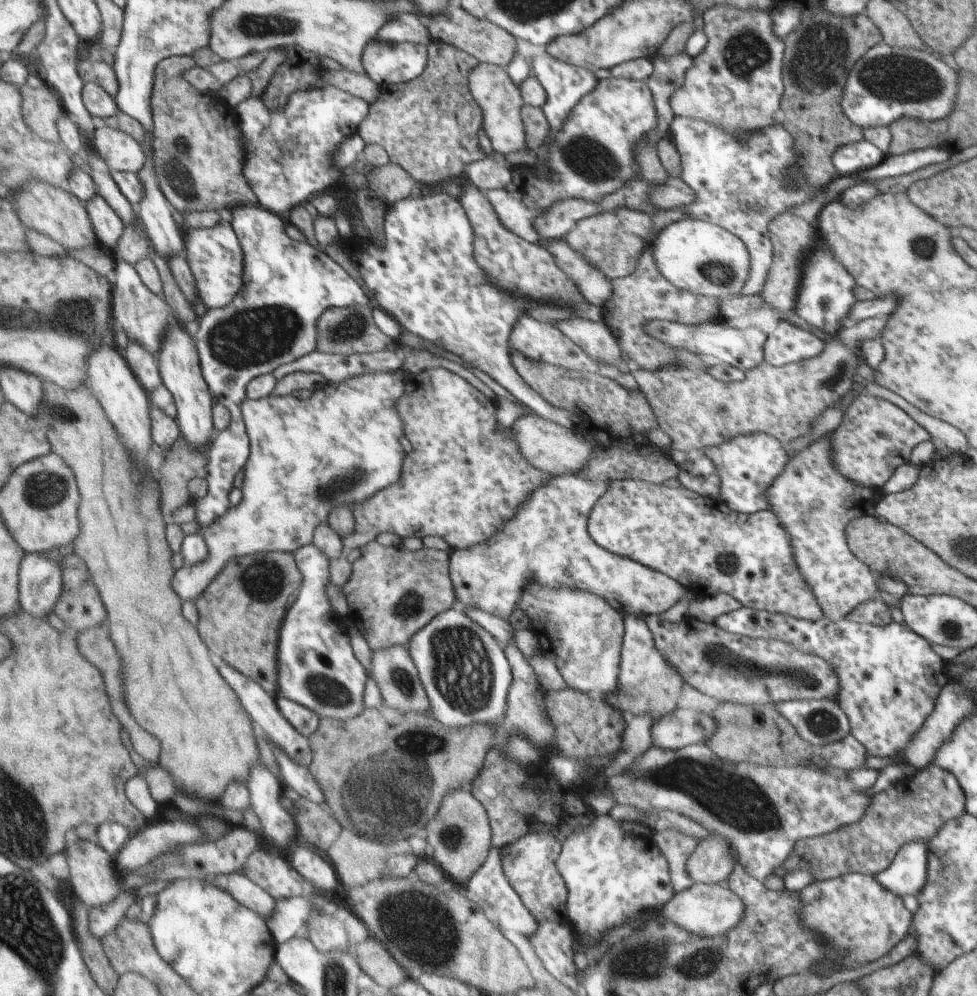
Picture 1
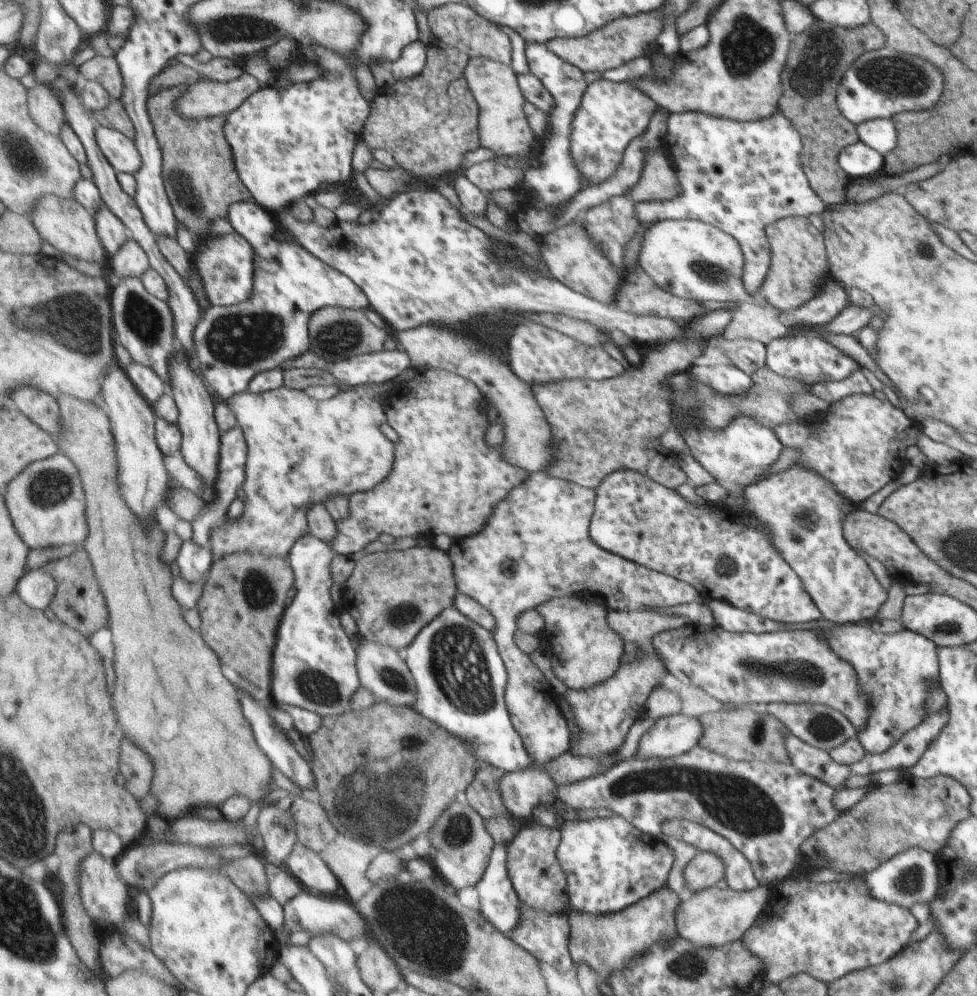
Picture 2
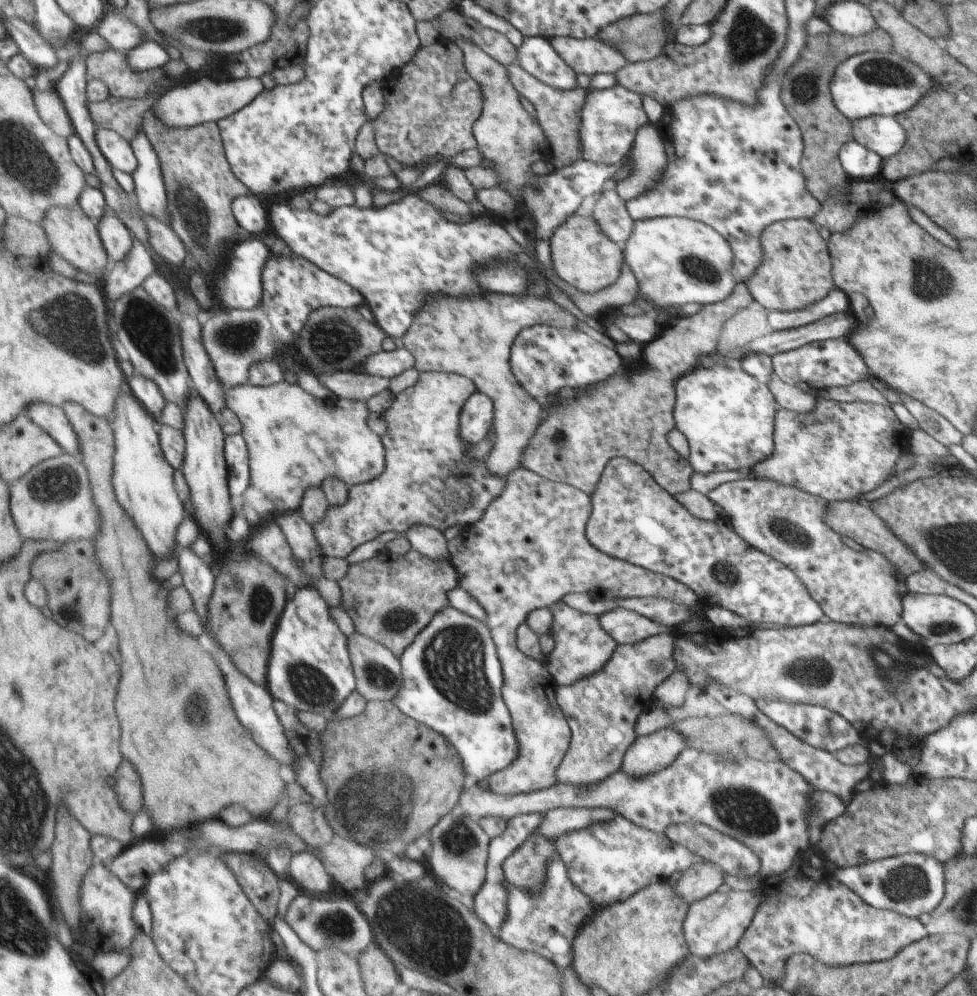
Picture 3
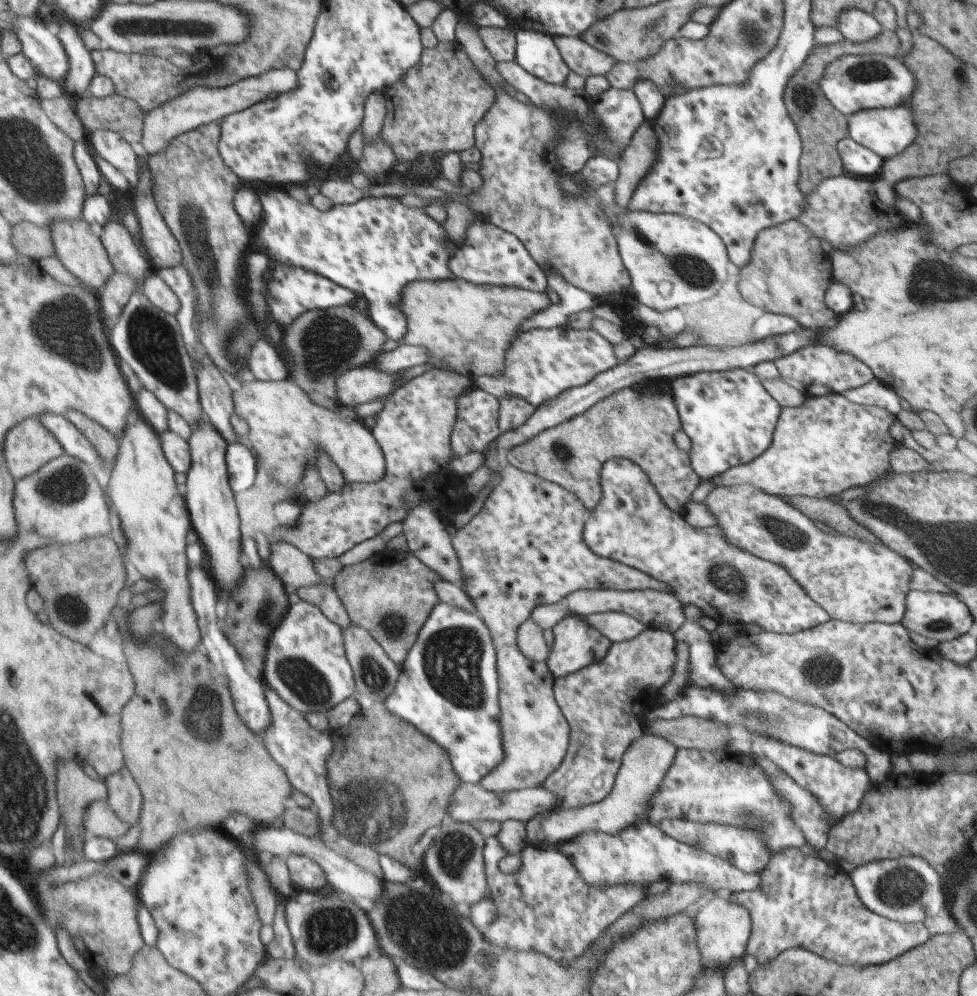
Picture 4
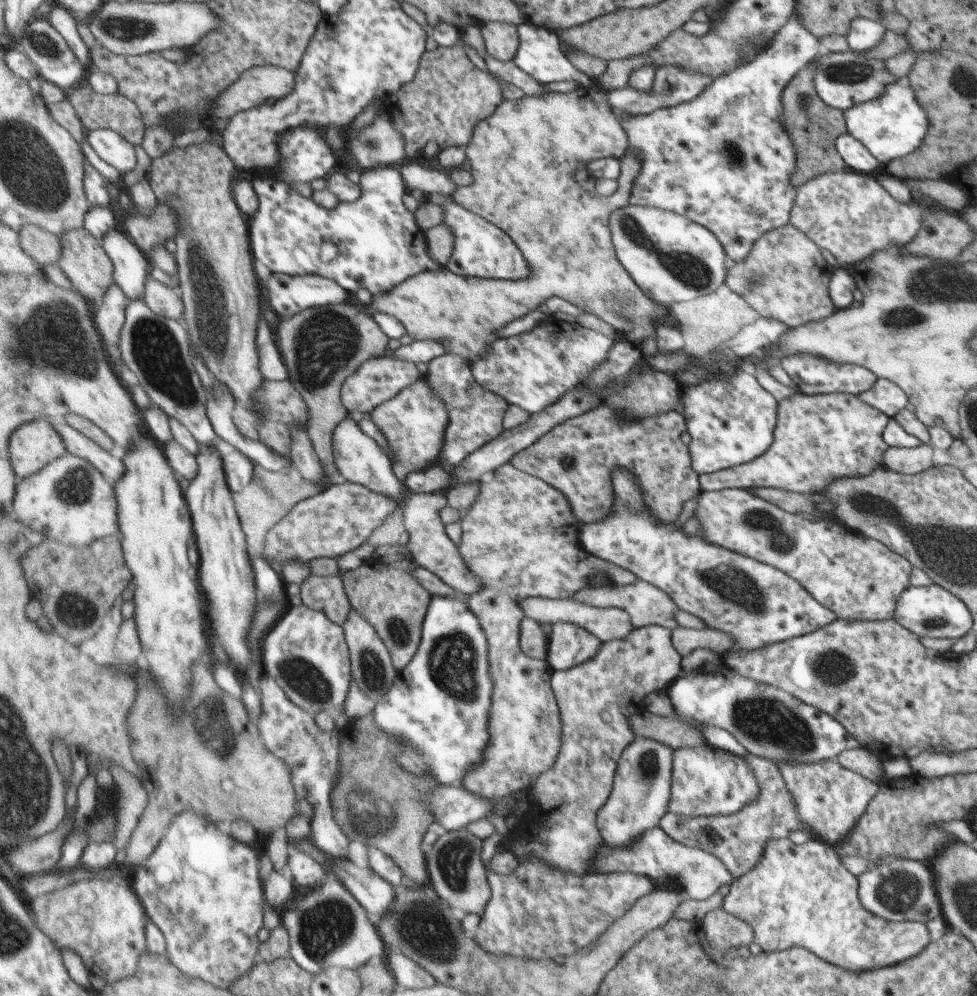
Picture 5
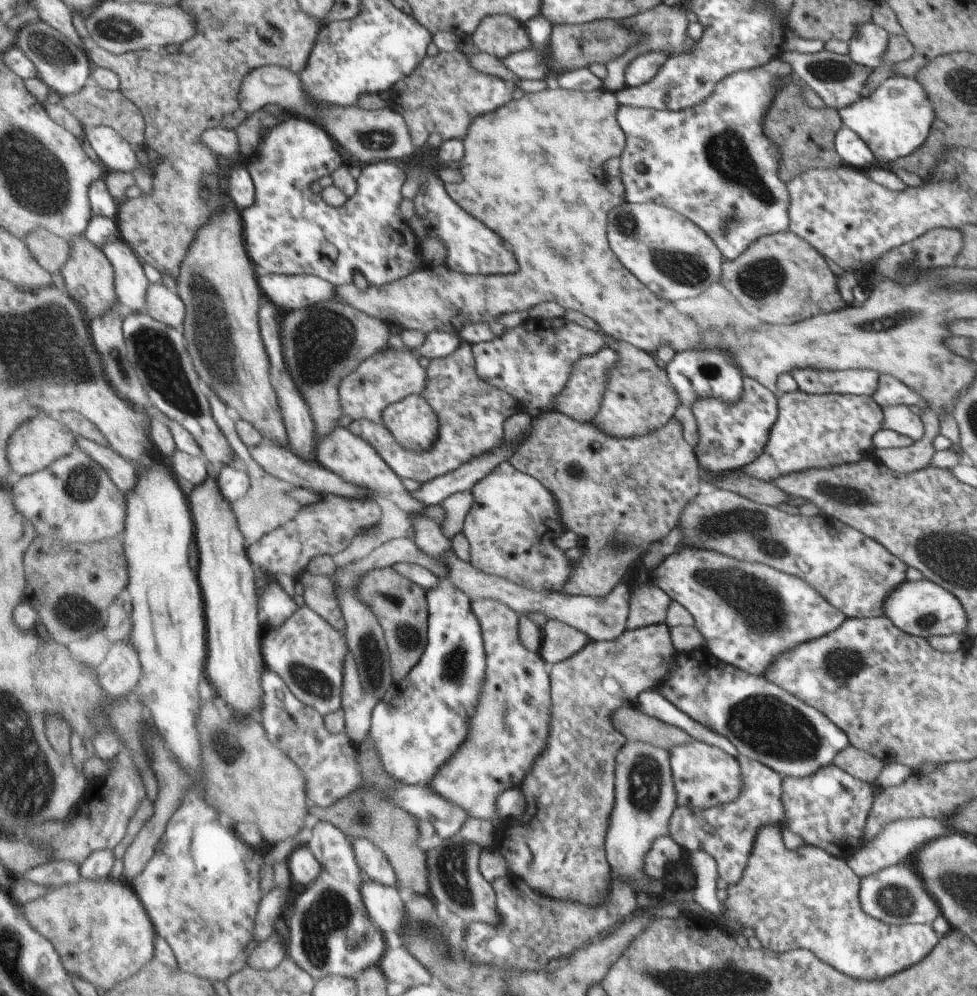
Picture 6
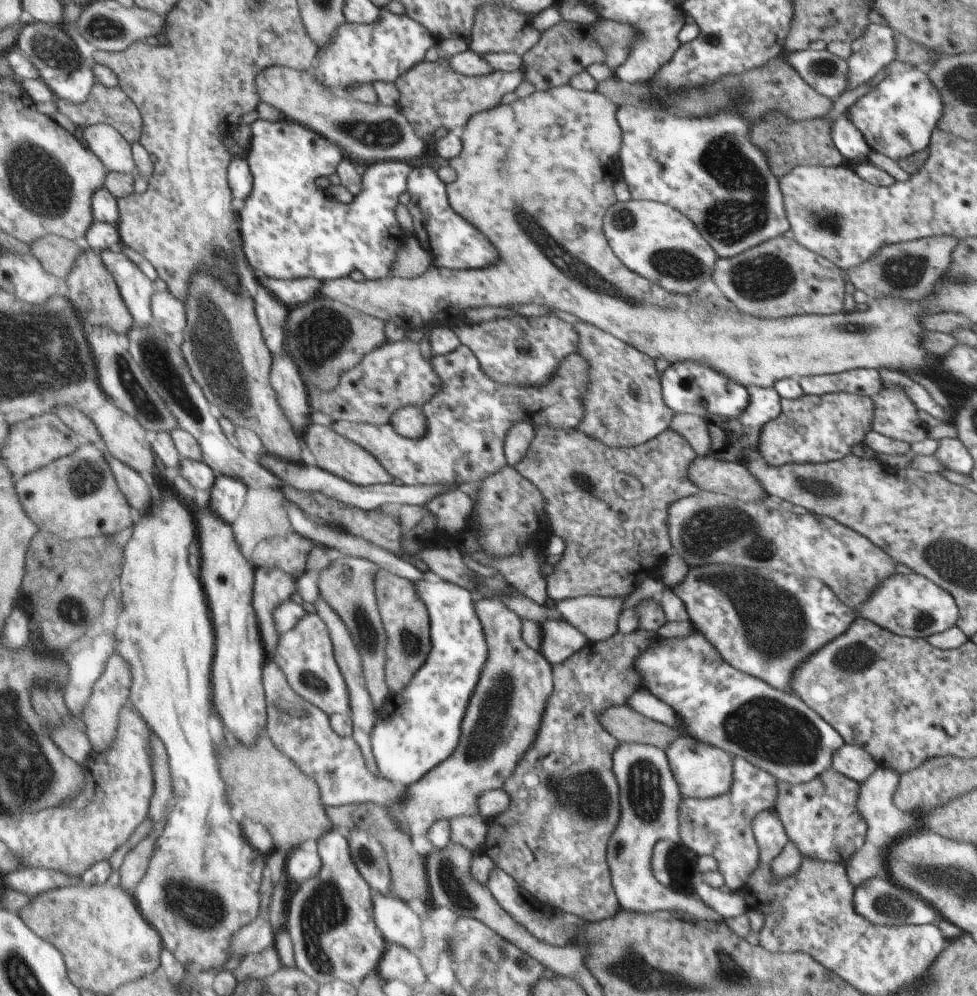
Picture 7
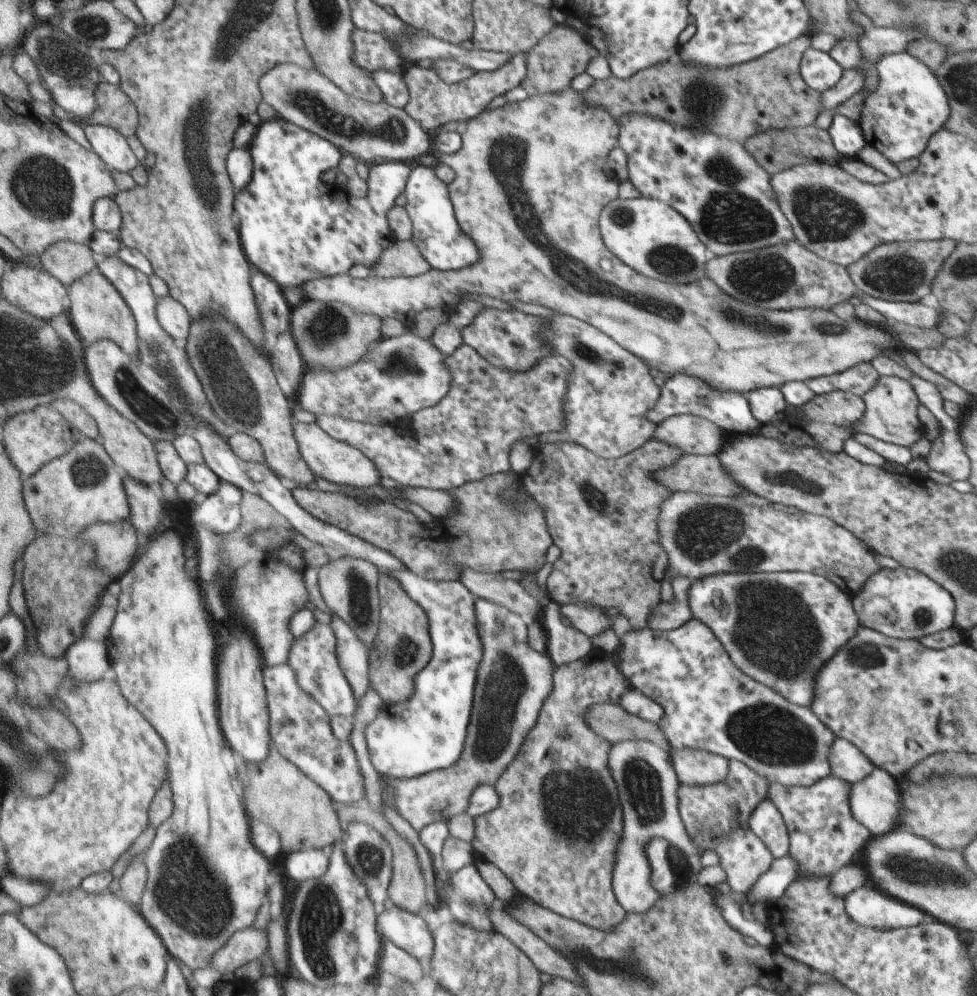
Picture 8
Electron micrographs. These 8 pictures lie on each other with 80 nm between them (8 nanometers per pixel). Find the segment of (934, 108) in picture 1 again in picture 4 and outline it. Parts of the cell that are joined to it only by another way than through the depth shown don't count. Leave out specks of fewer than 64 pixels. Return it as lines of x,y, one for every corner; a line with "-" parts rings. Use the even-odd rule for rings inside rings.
843,55
828,64
821,80
820,89
833,106
846,117
853,115
857,111
865,109
894,109
901,107
903,102
909,100
911,90
917,88
916,76
906,67
904,61
897,57
885,55

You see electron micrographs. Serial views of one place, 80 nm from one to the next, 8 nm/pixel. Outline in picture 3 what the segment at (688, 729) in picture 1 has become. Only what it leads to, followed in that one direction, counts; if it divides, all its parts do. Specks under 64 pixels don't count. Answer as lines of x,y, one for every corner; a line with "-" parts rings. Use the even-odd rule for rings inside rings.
670,722
663,728
635,738
623,758
621,771
633,776
647,776
668,764
687,748
686,738

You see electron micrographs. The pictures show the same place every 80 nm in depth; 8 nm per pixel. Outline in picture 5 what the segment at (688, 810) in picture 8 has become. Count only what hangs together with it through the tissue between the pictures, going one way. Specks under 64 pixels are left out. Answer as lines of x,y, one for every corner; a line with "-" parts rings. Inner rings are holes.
757,755
748,756
744,761
756,775
760,790
755,803
743,807
735,814
717,817
691,818
663,813
657,823
657,827
678,843
700,848
716,856
735,878
743,876
758,863
768,841
786,838
789,832
801,831
807,839
823,844
821,840
813,840
808,828
800,821
794,798
788,791
777,764

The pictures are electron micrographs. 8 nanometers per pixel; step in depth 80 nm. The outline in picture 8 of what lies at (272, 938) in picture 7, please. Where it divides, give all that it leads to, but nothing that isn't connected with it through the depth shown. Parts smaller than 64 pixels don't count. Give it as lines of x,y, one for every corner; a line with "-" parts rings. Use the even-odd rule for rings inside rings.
249,927
237,931
232,936
230,943
217,952
210,967
221,971
229,969
235,974
239,967
265,958
269,953
269,948
270,938
267,936
267,929

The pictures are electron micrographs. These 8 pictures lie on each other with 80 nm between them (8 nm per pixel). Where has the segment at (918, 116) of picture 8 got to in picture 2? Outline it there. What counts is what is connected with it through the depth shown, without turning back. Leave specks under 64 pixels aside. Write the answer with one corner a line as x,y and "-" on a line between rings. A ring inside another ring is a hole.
873,119
857,126
859,140
885,156
896,146
896,127
890,119

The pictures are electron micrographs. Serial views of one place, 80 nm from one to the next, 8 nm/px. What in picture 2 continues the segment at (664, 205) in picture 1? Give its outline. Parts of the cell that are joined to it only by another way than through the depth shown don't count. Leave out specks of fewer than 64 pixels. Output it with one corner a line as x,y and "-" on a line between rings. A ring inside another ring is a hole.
657,148
646,153
640,179
624,196
636,204
668,201
679,194
680,186
676,174
665,154

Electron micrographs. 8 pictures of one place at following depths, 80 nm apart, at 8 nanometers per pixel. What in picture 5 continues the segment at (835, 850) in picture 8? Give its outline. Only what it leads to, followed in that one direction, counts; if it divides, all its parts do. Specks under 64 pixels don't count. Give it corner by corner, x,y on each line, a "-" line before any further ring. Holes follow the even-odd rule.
834,759
812,763
779,761
777,766
788,791
794,798
800,821
810,832
809,836
813,840
821,840
831,848
852,828
877,792
877,785
873,781
843,768

